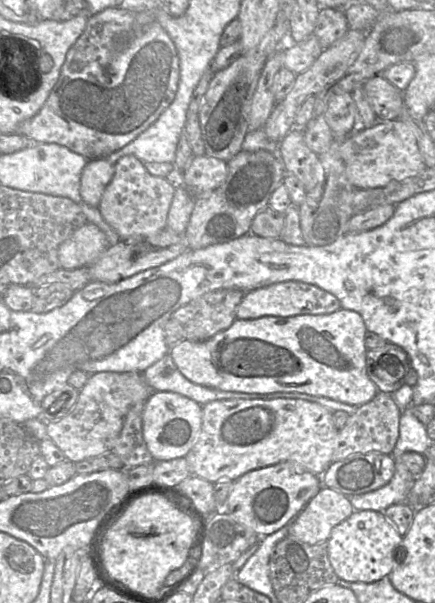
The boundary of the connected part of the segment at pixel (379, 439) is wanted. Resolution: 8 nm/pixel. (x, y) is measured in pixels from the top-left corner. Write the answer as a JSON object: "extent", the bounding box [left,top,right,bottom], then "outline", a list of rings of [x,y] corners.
{"extent":[332,391,401,462],"outline":[[[378,391],[372,400],[358,406],[357,410],[349,417],[346,425],[339,430],[332,462],[343,460],[352,454],[370,452],[392,454],[399,437],[400,416],[401,411],[393,396]]]}

